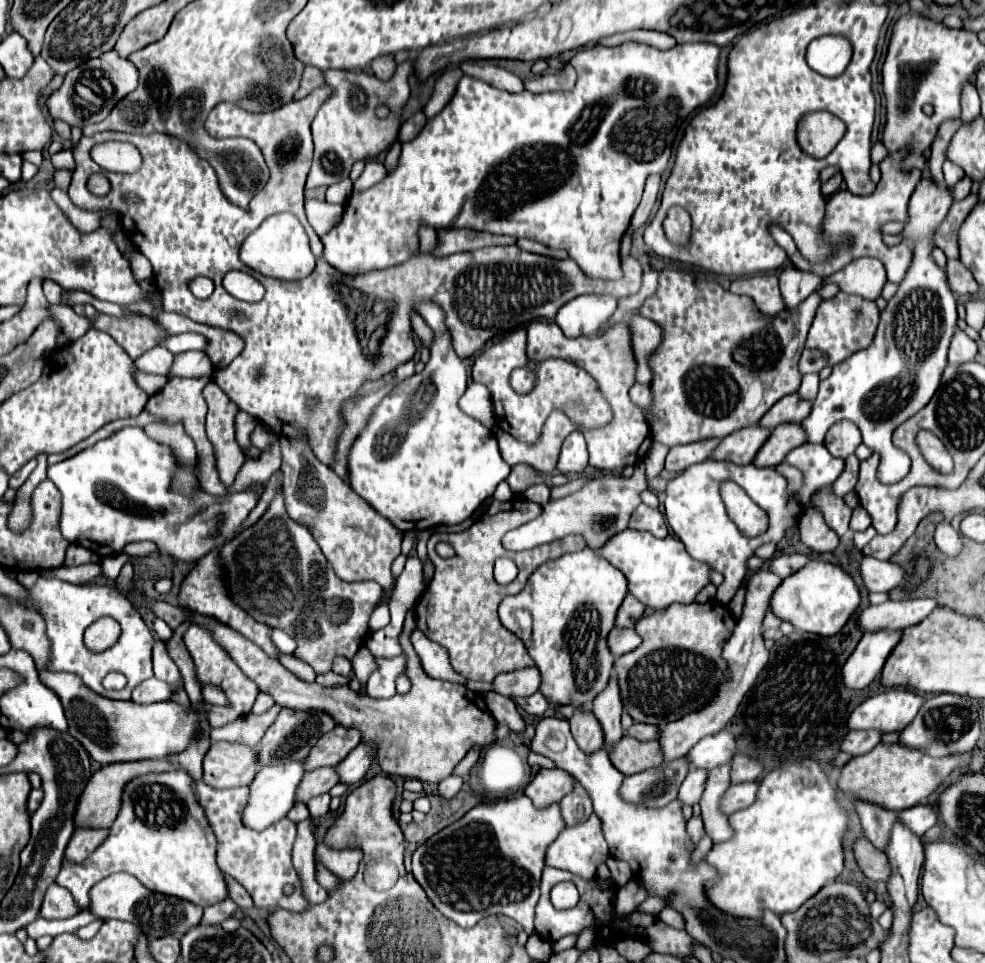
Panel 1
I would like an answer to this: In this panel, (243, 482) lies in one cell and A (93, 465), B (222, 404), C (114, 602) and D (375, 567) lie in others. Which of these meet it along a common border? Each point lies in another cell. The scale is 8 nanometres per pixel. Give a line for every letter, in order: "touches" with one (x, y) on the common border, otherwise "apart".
A: touches (238, 492)
B: touches (236, 475)
C: apart
D: touches (280, 452)

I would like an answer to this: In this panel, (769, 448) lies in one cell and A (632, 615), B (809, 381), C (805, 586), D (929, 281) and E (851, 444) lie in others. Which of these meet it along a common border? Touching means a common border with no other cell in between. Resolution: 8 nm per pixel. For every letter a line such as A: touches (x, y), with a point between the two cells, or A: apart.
A: apart
B: apart
C: apart
D: touches (804, 432)
E: apart

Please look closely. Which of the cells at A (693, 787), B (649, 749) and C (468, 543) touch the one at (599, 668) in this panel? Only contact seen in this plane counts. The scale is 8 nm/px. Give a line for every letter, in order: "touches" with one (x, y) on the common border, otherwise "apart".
A: apart
B: apart
C: touches (550, 559)

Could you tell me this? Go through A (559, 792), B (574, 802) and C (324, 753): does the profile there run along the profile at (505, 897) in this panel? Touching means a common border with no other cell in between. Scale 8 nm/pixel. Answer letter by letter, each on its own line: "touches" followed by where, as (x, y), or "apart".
A: touches (534, 805)
B: touches (561, 815)
C: apart

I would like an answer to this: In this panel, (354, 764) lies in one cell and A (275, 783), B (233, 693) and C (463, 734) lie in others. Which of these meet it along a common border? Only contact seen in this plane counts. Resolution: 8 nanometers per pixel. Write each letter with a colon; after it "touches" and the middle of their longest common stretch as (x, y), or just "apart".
A: apart
B: apart
C: touches (374, 746)

